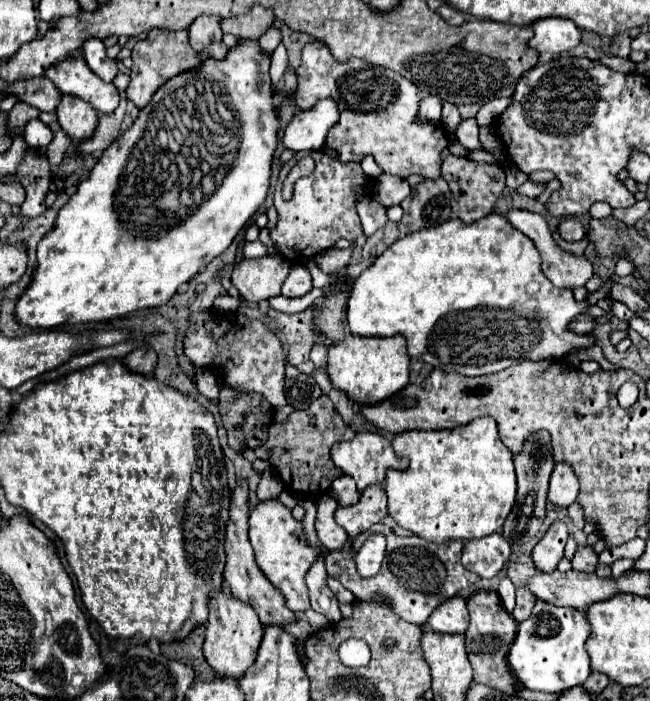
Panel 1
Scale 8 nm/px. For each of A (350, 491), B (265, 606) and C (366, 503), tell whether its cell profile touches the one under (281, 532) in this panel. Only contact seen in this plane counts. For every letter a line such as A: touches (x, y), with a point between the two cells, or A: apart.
A: apart
B: touches (263, 571)
C: apart

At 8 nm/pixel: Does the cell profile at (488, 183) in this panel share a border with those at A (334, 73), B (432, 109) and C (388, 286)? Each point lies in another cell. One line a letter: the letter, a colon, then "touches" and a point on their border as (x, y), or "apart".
A: touches (440, 168)
B: apart
C: touches (473, 222)

